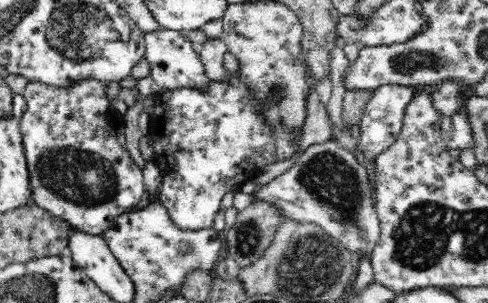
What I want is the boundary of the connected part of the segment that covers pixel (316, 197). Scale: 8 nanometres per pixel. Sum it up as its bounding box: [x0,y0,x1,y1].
[250,140,381,259]

